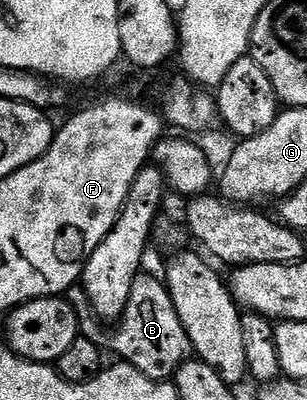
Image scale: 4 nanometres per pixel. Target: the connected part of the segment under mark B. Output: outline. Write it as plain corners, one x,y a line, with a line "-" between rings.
146,273
136,275
127,308
117,320
117,326
119,328
111,339
112,349
119,354
118,358
122,362
137,369
145,377
160,381
170,380
180,364
192,358
191,342
181,325
181,317
177,317
177,309
162,278
154,279

